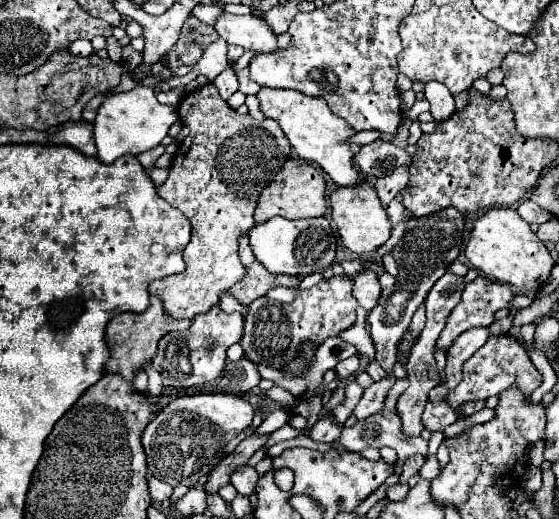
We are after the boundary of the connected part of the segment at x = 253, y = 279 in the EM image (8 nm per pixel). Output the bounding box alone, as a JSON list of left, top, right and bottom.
[229,235,301,305]

